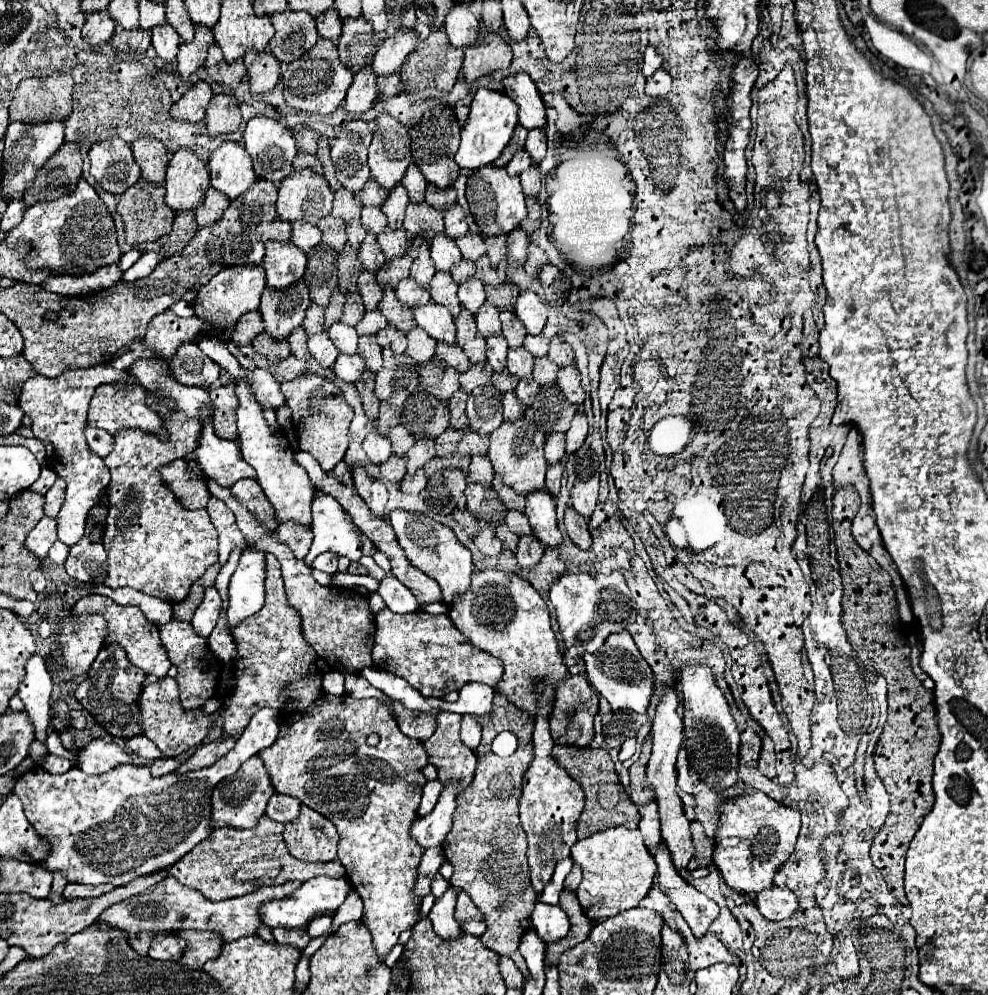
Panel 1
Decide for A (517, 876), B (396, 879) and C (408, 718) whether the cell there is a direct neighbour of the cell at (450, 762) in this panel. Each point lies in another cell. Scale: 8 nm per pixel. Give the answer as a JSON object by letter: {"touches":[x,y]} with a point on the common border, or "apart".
{"A":{"touches":[474,771]},"B":{"touches":[426,752]},"C":{"touches":[435,728]}}

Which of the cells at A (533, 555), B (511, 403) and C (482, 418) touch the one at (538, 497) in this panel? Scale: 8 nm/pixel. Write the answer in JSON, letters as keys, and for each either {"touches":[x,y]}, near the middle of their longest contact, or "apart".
{"A":{"touches":[538,540]},"B":"apart","C":"apart"}

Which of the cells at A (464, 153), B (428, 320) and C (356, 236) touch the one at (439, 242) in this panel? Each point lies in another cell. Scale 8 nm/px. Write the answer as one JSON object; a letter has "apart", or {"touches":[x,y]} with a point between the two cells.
{"A":"apart","B":"apart","C":"apart"}

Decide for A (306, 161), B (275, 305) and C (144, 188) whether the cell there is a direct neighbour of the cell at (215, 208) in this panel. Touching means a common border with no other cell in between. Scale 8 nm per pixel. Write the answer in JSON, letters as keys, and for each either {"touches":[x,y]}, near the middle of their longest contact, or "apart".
{"A":"apart","B":"apart","C":"apart"}

